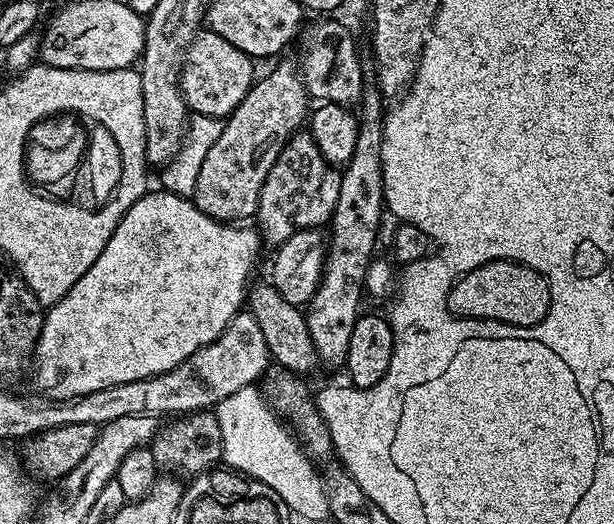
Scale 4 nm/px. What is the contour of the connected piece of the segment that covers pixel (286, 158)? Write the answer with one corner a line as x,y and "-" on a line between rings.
311,133
293,135
282,153
278,153
266,185
262,185
262,197
254,216
261,240
275,249
294,233
323,228
332,218
334,205
338,205
339,184
340,171
325,161

